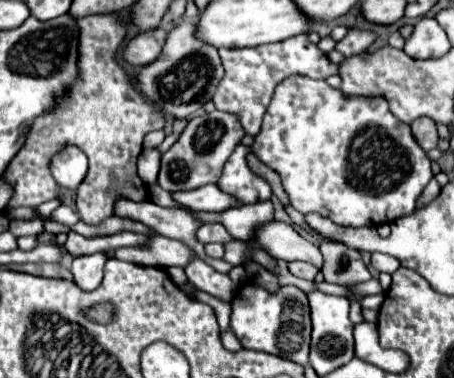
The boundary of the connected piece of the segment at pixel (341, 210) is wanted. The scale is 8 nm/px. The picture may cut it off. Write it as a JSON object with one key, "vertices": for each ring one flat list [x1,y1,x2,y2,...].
{"vertices":[[291,75,275,89,263,127,253,143,253,153,283,179,291,205,307,215,319,213,343,227,375,227,415,211,417,197,433,179,431,161,407,123,399,121,381,97,345,97,323,79]]}

